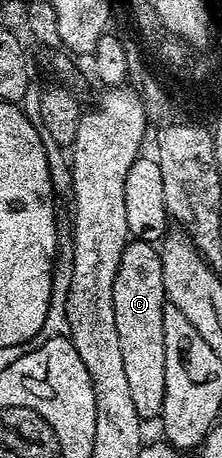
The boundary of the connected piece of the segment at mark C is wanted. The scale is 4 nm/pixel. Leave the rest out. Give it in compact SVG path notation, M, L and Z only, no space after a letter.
M132 239L118 261L118 273L114 277L114 325L118 328L118 342L122 348L126 378L141 420L155 420L162 409L162 397L166 395L166 337L162 333L162 313L166 306L162 261L159 250L141 239Z

